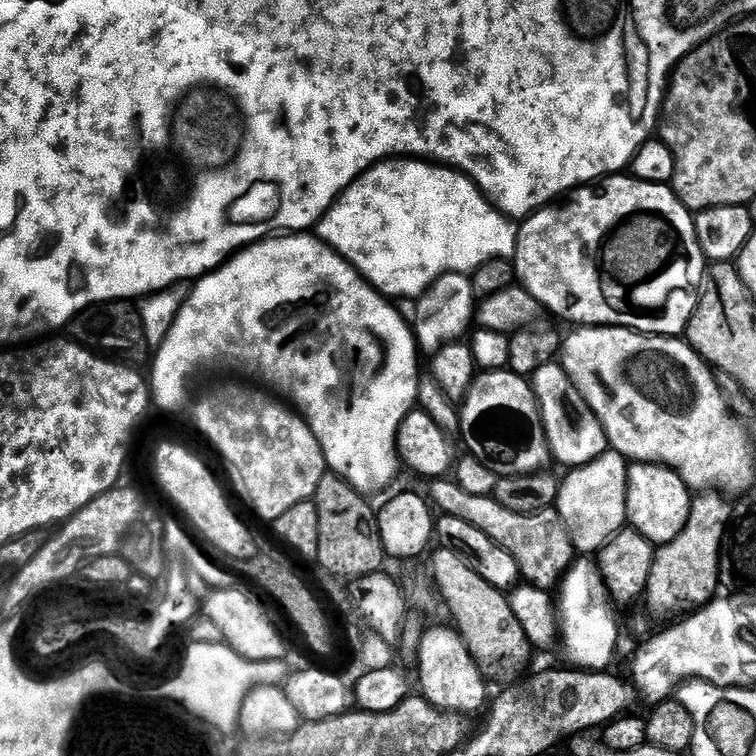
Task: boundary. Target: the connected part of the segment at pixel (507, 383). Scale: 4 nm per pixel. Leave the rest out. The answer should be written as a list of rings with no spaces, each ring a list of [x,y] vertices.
[[[484,370],[472,381],[472,391],[460,408],[460,436],[469,448],[470,456],[496,473],[497,477],[538,472],[550,460],[544,420],[531,383],[507,370]]]

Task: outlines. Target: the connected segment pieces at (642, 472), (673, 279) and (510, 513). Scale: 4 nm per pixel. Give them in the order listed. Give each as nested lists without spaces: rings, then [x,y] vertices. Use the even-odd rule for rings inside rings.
[[[633,463],[628,470],[628,524],[635,531],[641,532],[654,546],[670,543],[686,526],[686,518],[690,518],[693,493],[682,482],[682,478],[673,470],[665,468],[663,464]]]
[[[674,194],[672,199],[668,200],[665,209],[659,208],[638,208],[632,209],[632,212],[625,213],[625,217],[614,222],[602,234],[601,241],[597,243],[596,252],[593,252],[592,270],[596,272],[596,287],[600,288],[600,300],[604,300],[609,311],[616,312],[616,316],[652,316],[652,320],[660,320],[660,324],[689,324],[693,323],[694,318],[690,310],[691,304],[699,301],[701,288],[706,279],[706,257],[704,251],[700,249],[700,243],[696,241],[696,221],[693,213],[688,211],[688,207]]]
[[[440,478],[433,484],[436,485],[432,488],[432,496],[430,495],[431,503],[437,509],[440,507],[439,511],[443,515],[462,518],[462,522],[478,526],[482,534],[498,542],[498,546],[502,546],[502,550],[506,550],[506,554],[510,554],[510,558],[518,562],[521,577],[531,587],[552,590],[567,576],[578,553],[576,547],[572,545],[567,526],[555,508],[547,508],[538,514],[514,514],[514,510],[503,508],[496,501],[495,495],[479,496],[466,493],[455,479]]]

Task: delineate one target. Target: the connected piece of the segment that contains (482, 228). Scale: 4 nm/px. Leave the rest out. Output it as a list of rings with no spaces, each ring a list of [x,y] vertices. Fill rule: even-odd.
[[[389,158],[372,165],[340,193],[339,200],[325,212],[318,225],[320,239],[350,261],[377,292],[389,298],[419,298],[439,276],[447,272],[471,274],[478,266],[491,260],[512,260],[516,254],[517,231],[517,225],[493,208],[488,197],[463,172],[420,158]],[[418,254],[424,256],[424,260],[420,258],[420,270],[410,276],[406,274],[408,256]]]

